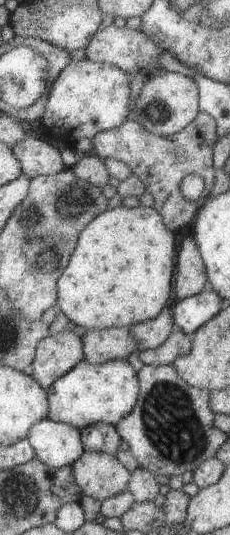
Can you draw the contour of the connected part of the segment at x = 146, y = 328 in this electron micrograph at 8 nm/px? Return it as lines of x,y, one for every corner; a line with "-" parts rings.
164,307
163,310
152,321
132,324
129,327
129,334
135,339
136,348
149,350
158,347
175,329
171,309

